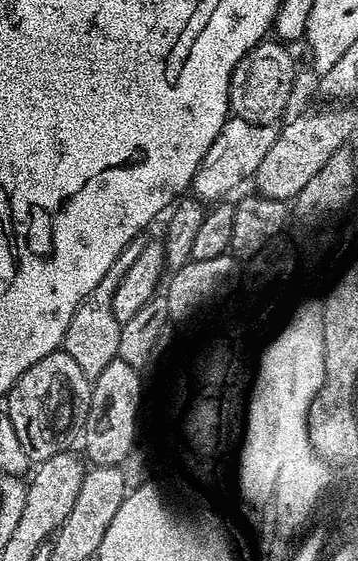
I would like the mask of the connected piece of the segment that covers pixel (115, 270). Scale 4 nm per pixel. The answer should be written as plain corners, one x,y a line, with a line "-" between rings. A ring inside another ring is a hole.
141,237
130,241
127,249
123,249
119,257
115,257
111,269
103,273
103,281
99,281
99,285
95,285
95,289
91,289
89,296
77,306
71,317
71,325
67,325
63,349
75,361
75,365
79,365
79,369
86,377
98,375
113,359
117,358
121,324
115,321
115,313
111,309
111,297
115,295
115,289
127,273
127,269
131,269
135,257
143,253
145,245
146,240

